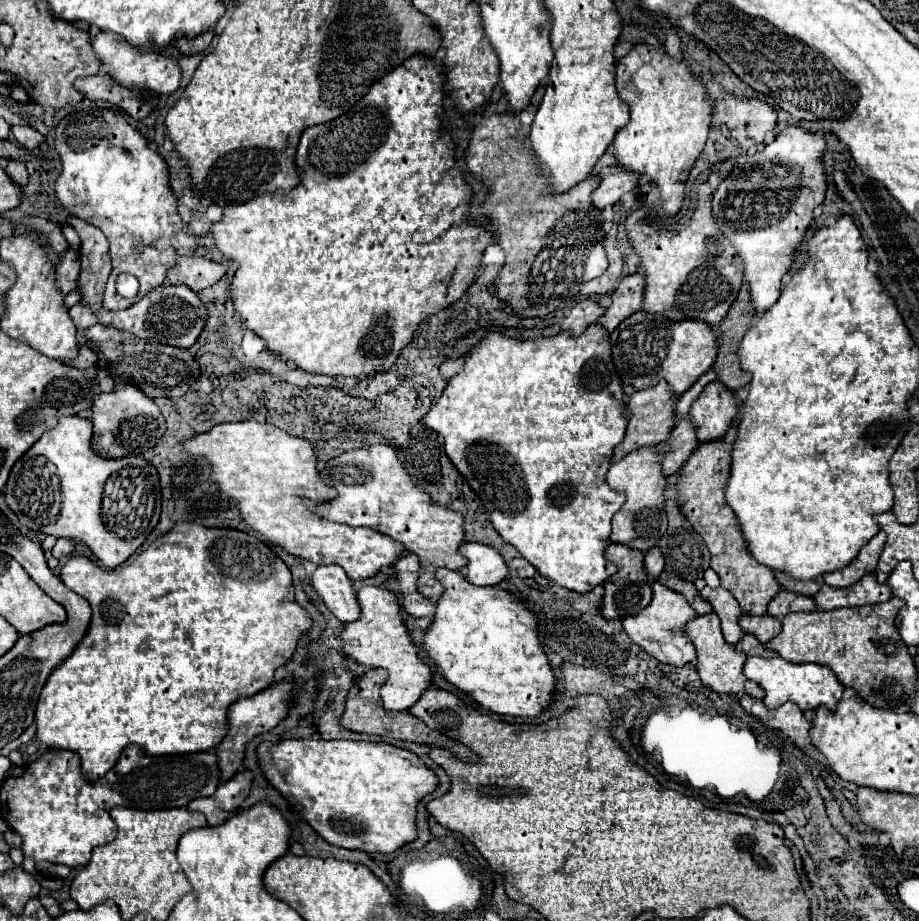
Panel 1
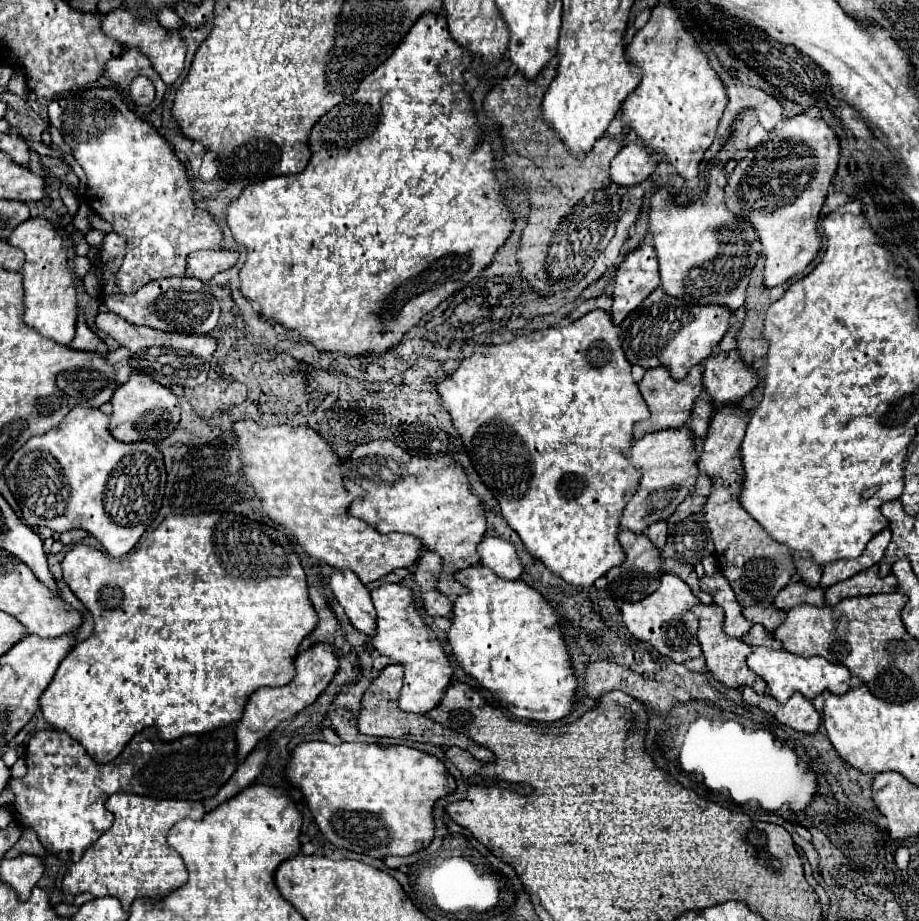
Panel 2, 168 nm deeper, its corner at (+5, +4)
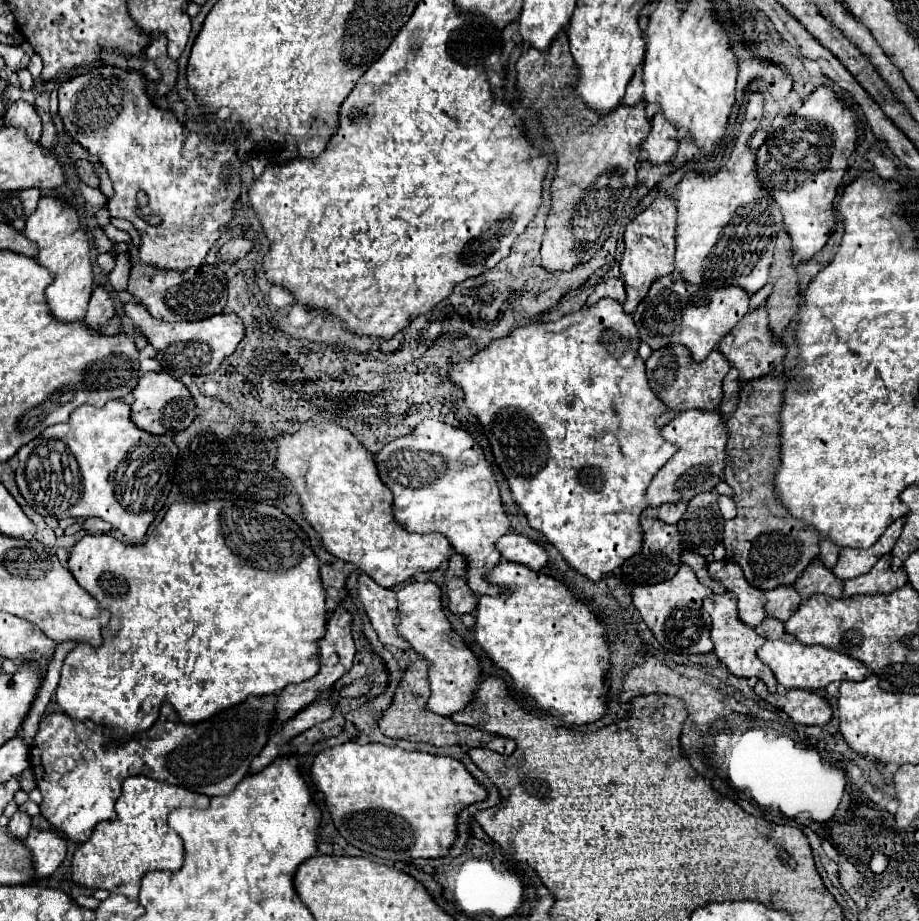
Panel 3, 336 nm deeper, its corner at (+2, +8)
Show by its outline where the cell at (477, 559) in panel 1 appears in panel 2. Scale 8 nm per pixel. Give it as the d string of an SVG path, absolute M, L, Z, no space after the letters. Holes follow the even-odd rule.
M486 537L478 545L478 555L482 557L480 565L492 569L502 579L518 579L524 571L522 561L518 559L516 549L508 539Z

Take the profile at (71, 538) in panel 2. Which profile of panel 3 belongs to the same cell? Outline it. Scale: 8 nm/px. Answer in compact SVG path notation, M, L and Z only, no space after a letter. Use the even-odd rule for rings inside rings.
M93 517L93 519L85 519L83 521L83 531L85 533L109 533L111 531L111 525Z

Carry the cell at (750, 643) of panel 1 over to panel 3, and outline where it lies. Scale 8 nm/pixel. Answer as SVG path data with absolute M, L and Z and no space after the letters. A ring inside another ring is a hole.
M773 617L763 619L763 623L757 625L755 631L757 631L761 637L765 637L765 639L781 639L781 641L793 641L793 639L795 639L793 635L785 633L783 623L777 621L777 619L773 619Z

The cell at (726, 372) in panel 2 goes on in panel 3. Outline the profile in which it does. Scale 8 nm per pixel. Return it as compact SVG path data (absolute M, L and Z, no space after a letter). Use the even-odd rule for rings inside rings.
M759 307L757 311L747 313L731 329L731 333L721 339L717 351L729 361L729 365L733 369L739 371L739 381L751 381L751 379L759 379L759 377L769 375L771 367L775 369L777 365L781 365L781 361L785 357L785 349L781 347L781 343L773 341L773 337L769 337L769 321L765 317L765 307Z

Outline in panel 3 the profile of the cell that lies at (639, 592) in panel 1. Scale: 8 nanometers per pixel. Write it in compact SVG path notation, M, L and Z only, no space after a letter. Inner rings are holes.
M645 517L645 519L641 519L641 529L643 529L641 551L633 559L629 559L621 565L621 579L629 587L655 585L655 583L661 583L665 579L671 579L681 565L681 561L679 561L681 541L679 541L679 531L675 525L665 525L653 517Z

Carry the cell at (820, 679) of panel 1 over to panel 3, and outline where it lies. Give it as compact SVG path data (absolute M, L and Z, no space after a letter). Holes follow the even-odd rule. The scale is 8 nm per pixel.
M767 641L763 647L757 649L757 657L775 673L779 685L783 685L785 689L809 689L809 691L817 691L827 687L833 681L863 681L867 677L867 667L857 661L851 659L843 653L831 651L827 647L807 647L799 641L793 643L785 643L785 641Z

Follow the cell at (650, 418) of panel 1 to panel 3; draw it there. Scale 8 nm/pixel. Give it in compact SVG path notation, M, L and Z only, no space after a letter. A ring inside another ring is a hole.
M671 345L669 349L653 351L651 357L645 361L645 365L647 365L649 387L667 407L667 411L657 421L659 427L663 427L681 411L687 411L687 409L713 411L721 403L721 381L729 373L729 363L725 363L725 357L721 359L721 355L717 355L715 351L709 353L705 361L695 363L695 361L689 361L687 349L681 349L681 345Z

